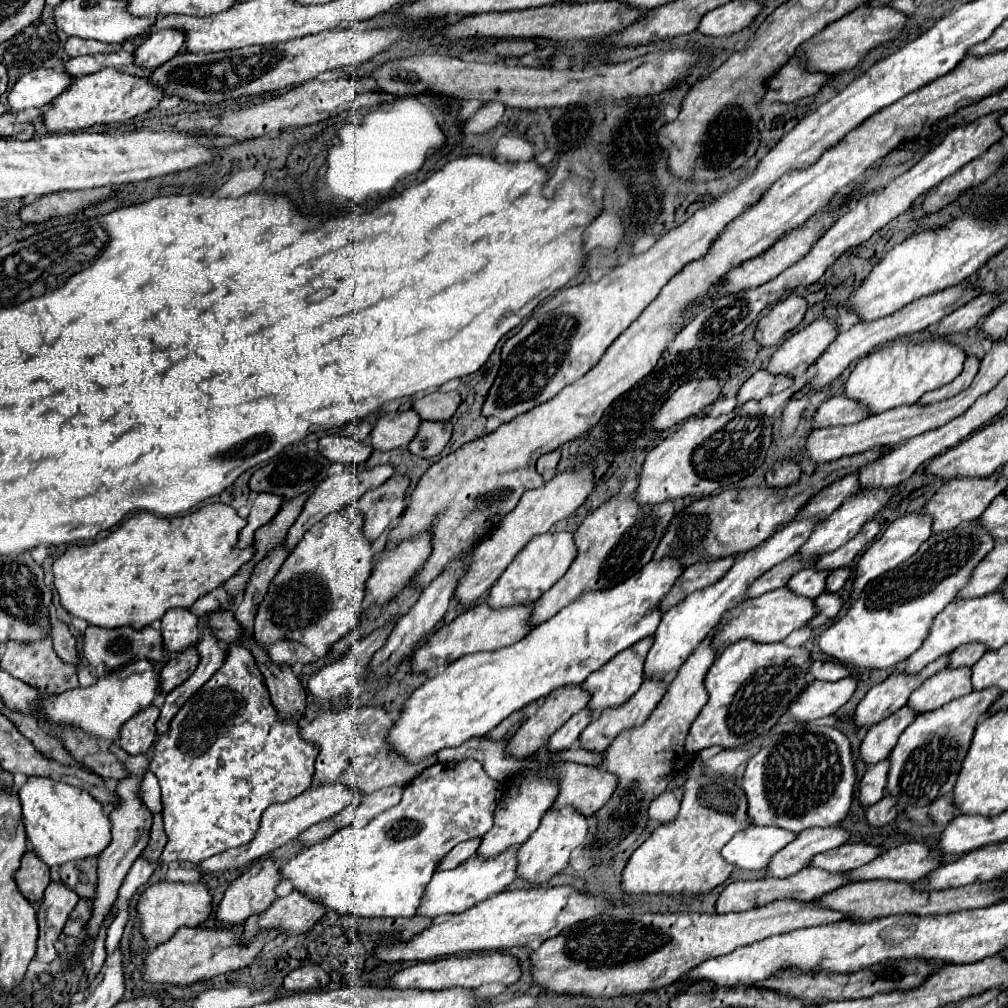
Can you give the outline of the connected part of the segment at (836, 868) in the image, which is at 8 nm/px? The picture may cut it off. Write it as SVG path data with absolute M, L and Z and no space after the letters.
M844 844L836 850L828 850L812 858L810 866L818 866L828 872L850 872L856 870L868 862L872 862L876 856L882 854L880 846L870 844Z

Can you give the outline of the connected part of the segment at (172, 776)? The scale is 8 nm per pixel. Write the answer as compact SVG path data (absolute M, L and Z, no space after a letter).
M238 644L228 646L228 658L222 668L186 700L172 718L168 732L156 740L152 750L150 772L160 782L164 830L168 836L168 844L160 856L164 864L174 860L200 864L228 848L248 844L256 836L260 816L270 804L288 802L312 786L318 748L300 736L300 720L302 714L288 720L276 714L264 676L260 680L252 654Z

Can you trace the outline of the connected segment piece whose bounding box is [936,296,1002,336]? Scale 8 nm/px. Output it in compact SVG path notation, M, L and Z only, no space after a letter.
M978 296L970 304L954 310L950 316L942 318L936 334L948 336L954 332L966 332L972 326L980 324L1000 302L1002 302L1000 296Z

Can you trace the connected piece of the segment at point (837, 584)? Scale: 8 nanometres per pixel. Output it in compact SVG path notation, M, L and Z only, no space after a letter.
M838 568L838 570L832 570L828 580L826 580L826 590L828 592L838 592L846 580L850 578L850 568Z

